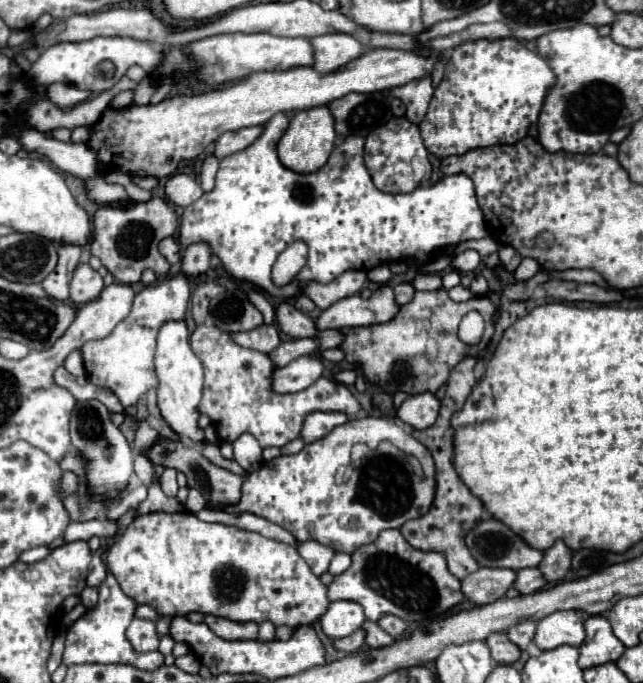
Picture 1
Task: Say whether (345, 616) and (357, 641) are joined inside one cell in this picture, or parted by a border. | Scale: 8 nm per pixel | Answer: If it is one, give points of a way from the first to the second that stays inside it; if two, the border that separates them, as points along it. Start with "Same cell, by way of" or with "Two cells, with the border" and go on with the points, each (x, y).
Two cells, with the border (332, 639), (344, 638), (345, 636), (350, 636), (353, 632), (362, 629)

